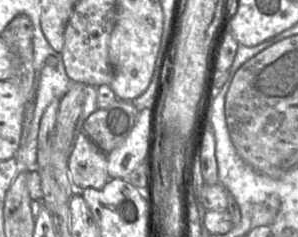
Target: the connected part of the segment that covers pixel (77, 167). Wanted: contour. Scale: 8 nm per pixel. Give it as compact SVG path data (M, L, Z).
M80 131L68 157L69 177L76 189L101 189L110 180L106 153Z

